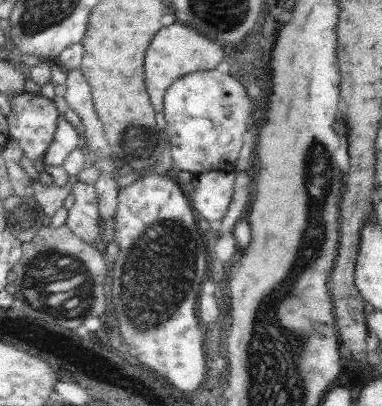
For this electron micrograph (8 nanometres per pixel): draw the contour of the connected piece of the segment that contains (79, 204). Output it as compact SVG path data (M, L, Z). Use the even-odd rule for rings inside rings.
M90 193L90 197L74 197L74 199L66 225L79 239L88 244L97 245L100 241L97 228L99 217L97 194Z

